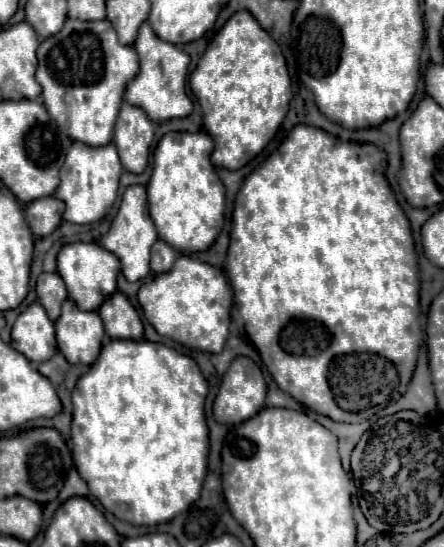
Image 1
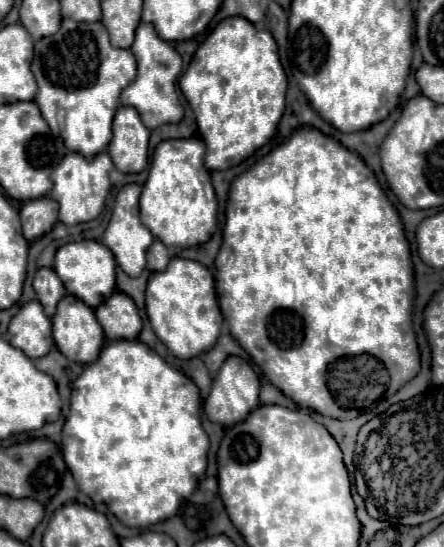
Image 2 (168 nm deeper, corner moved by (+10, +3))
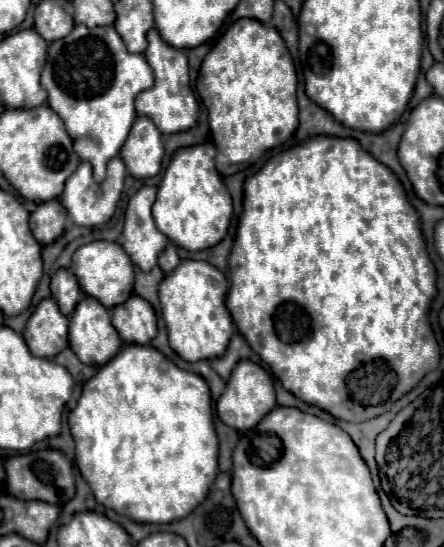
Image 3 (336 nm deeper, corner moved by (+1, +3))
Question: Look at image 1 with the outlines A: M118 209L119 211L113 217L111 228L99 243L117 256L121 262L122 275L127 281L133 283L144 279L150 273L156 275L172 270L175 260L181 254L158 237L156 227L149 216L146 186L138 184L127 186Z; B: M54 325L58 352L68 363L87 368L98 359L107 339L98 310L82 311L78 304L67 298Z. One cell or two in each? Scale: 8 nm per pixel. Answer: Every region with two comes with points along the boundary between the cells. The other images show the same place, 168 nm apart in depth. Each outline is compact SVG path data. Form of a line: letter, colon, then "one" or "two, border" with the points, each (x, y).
A: two, border (159, 238), (151, 246), (149, 252), (149, 270), (151, 272)
B: one

